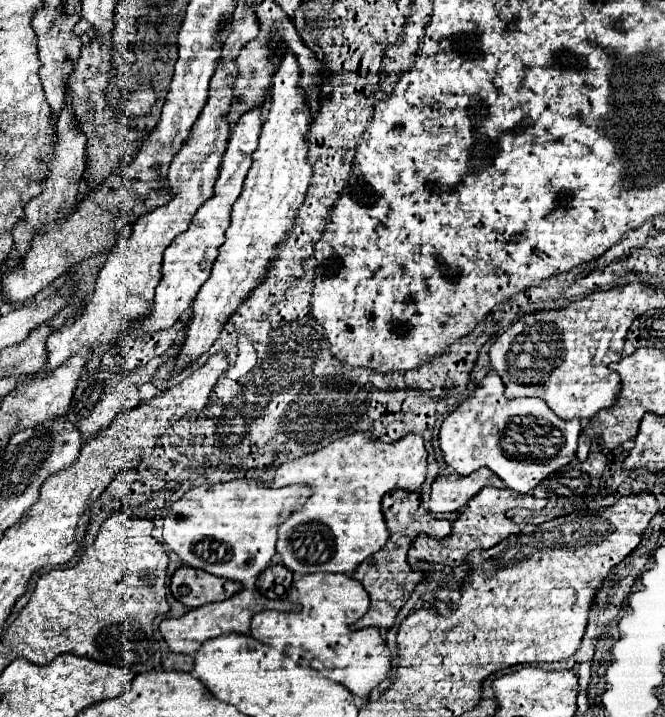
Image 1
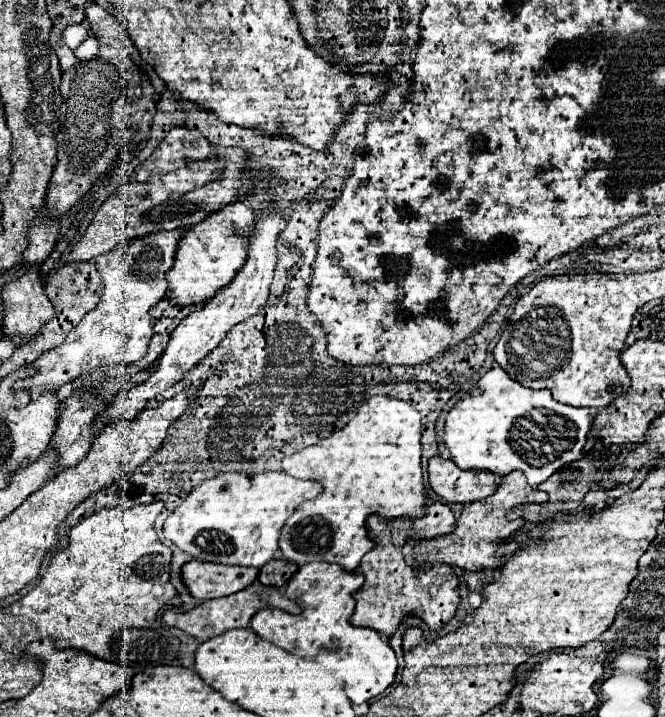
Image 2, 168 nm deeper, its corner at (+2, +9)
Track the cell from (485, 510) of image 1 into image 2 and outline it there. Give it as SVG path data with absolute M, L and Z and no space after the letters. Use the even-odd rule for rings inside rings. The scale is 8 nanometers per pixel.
M512 471L508 475L502 477L498 489L494 495L468 503L462 509L462 515L456 521L456 529L448 535L440 535L436 539L408 539L408 543L404 545L404 559L408 563L412 563L412 567L422 567L422 563L446 563L446 565L458 565L460 569L468 569L468 571L480 571L480 569L496 569L496 557L494 557L494 549L510 539L518 529L521 529L519 519L508 521L506 519L506 511L514 505L520 503L546 503L546 493L540 493L538 489L532 489L526 483L524 473L520 471Z

